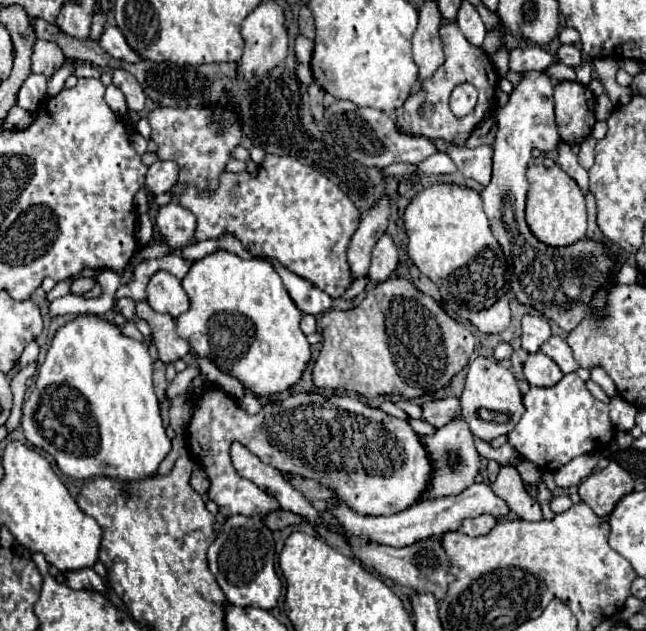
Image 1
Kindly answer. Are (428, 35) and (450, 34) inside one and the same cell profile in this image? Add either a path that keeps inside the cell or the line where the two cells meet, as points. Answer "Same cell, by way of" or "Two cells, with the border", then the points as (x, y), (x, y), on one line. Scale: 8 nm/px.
Two cells, with the border (419, 85), (423, 84), (429, 77), (432, 77), (435, 71), (445, 62), (444, 47), (439, 37), (439, 27), (441, 27), (443, 21)

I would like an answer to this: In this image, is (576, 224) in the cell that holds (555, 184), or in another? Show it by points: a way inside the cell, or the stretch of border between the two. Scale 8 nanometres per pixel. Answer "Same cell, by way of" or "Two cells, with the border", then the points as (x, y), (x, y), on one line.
Same cell, by way of (563, 204)

